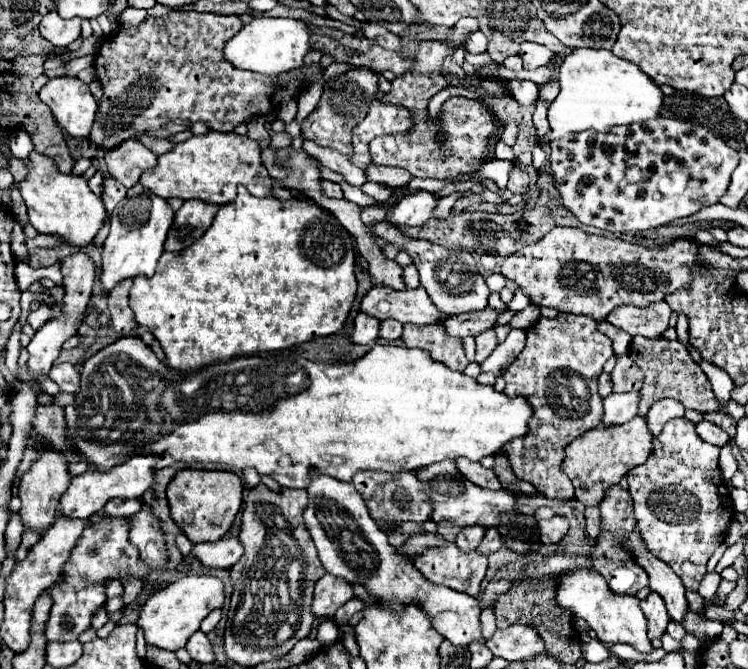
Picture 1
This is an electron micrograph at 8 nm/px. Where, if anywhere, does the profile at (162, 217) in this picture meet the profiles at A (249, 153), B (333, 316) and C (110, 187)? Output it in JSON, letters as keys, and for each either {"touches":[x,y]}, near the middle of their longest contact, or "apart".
{"A":{"touches":[152,191]},"B":{"touches":[154,271]},"C":{"touches":[119,200]}}

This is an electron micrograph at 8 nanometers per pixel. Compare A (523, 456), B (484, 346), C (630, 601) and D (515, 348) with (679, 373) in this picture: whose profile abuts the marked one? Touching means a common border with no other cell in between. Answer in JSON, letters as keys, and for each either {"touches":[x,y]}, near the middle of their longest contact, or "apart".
{"A":"apart","B":"apart","C":"apart","D":"apart"}

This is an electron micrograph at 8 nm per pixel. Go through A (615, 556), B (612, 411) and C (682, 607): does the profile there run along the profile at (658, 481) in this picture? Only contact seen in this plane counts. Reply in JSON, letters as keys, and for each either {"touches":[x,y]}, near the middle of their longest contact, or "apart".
{"A":{"touches":[633,507]},"B":"apart","C":{"touches":[660,559]}}

